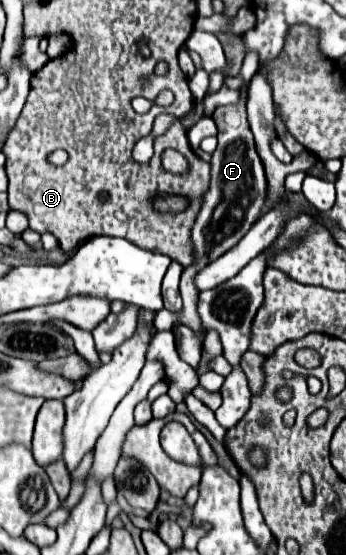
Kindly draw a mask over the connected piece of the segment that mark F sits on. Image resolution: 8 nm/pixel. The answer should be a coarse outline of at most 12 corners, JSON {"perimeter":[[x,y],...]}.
{"perimeter":[[244,104],[220,106],[210,192],[192,228],[182,312],[158,311],[204,332],[190,276],[252,228],[268,200]]}

